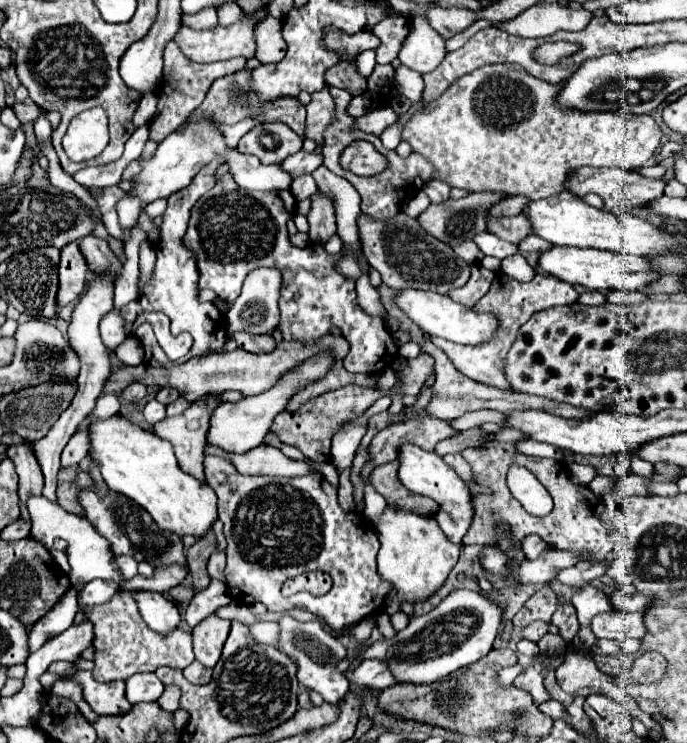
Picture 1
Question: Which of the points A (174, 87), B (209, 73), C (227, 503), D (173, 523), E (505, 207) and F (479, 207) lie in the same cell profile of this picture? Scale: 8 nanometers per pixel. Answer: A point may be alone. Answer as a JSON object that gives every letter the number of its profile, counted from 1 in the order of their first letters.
{"A":1,"B":1,"C":2,"D":3,"E":4,"F":5}

